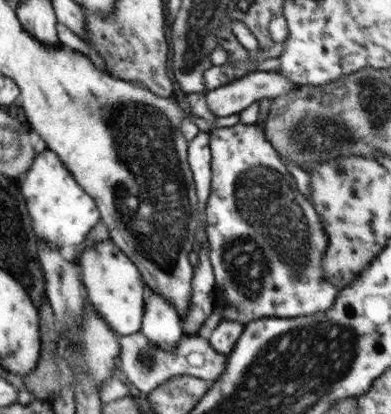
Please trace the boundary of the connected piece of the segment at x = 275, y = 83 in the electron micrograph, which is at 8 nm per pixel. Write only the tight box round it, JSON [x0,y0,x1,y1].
[206,71,297,117]

